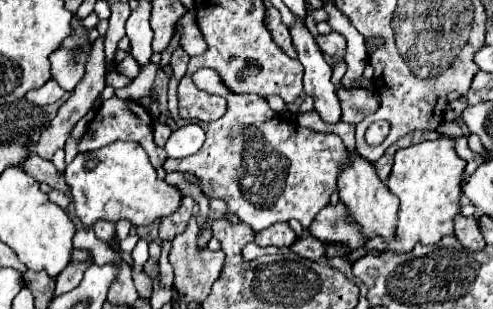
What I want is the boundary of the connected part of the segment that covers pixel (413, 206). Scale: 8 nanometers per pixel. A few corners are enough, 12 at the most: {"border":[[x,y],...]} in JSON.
{"border":[[449,138],[395,154],[397,236],[347,256],[453,236],[463,168]]}

